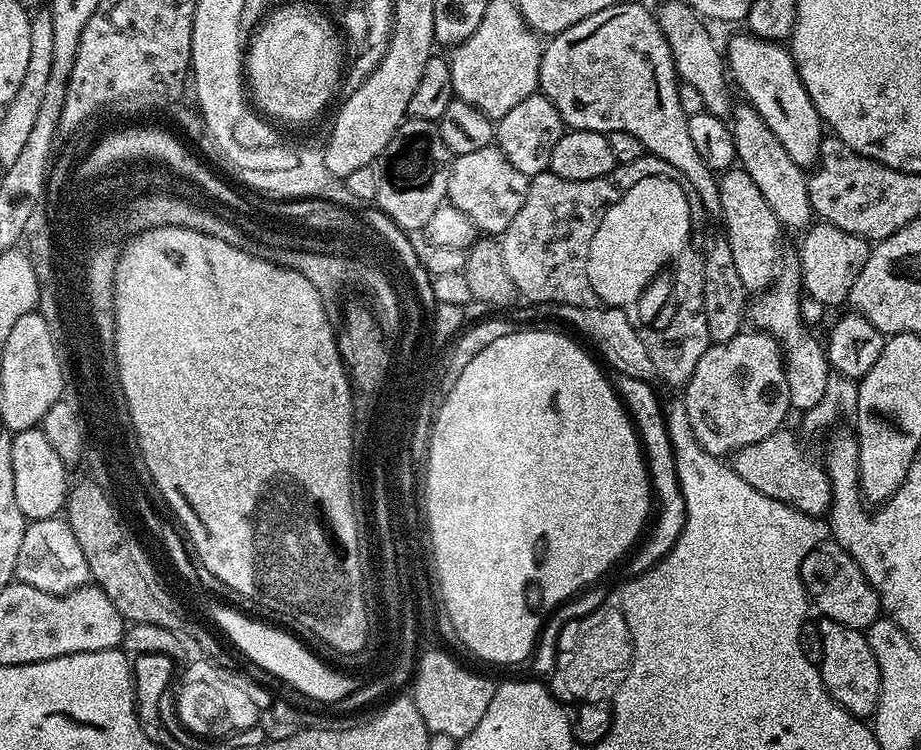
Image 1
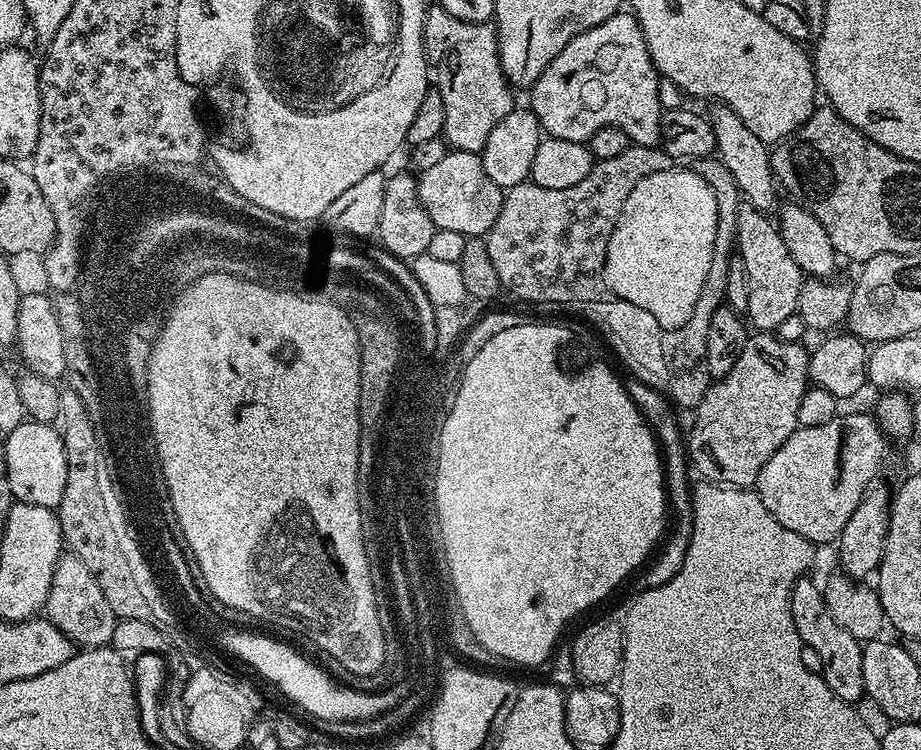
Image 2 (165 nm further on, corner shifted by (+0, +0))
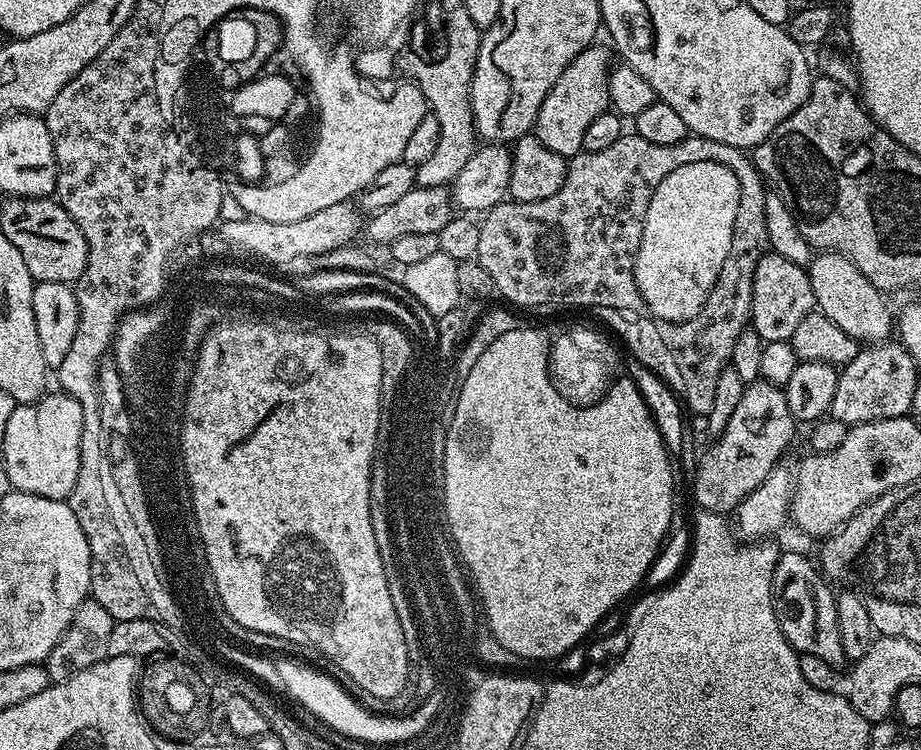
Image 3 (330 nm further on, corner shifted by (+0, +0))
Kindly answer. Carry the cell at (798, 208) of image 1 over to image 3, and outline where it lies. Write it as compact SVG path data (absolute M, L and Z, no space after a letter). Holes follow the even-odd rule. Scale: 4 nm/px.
M821 251L813 255L806 271L814 290L816 308L826 314L826 318L830 318L834 326L846 330L850 338L860 341L861 345L871 346L887 341L891 332L893 335L894 312L888 309L888 304L884 301L887 299L865 278L862 270L854 266L854 262L837 252Z

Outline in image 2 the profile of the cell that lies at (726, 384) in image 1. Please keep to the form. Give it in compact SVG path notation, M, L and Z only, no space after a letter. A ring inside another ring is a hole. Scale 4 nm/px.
M755 333L749 337L746 346L742 350L742 354L739 355L737 362L734 364L734 368L730 370L724 378L713 381L707 390L706 395L703 396L702 402L694 410L693 421L690 425L690 438L686 440L686 450L693 466L703 475L701 476L705 481L709 483L719 483L727 487L753 487L757 480L758 474L761 472L761 468L766 462L781 448L782 443L790 436L790 434L799 427L797 422L798 408L801 405L801 400L804 397L808 389L808 357L809 353L807 347L804 348L803 343L786 343L778 336L771 333Z

